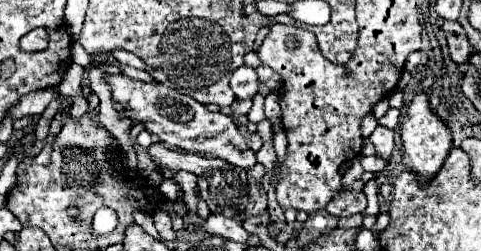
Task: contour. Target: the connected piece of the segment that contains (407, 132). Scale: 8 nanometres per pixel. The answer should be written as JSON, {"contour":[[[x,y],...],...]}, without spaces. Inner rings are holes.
{"contour":[[[420,91],[412,99],[412,103],[408,107],[408,113],[406,113],[404,121],[402,121],[400,135],[402,135],[402,145],[404,145],[404,163],[414,173],[418,173],[420,181],[432,179],[434,173],[440,171],[440,167],[442,167],[450,147],[452,147],[452,133],[450,133],[450,127],[432,111],[428,95],[424,91]]]}

